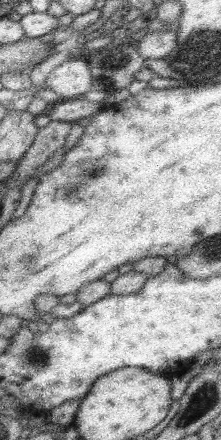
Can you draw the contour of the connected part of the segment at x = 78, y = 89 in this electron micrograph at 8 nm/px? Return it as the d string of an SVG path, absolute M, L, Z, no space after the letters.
M80 57L65 61L49 73L45 84L65 100L83 97L94 88L90 64Z

